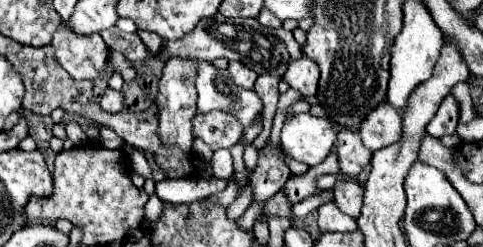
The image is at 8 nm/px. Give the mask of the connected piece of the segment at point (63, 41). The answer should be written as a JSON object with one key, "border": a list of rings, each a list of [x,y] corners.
{"border":[[[63,21],[55,31],[51,45],[61,67],[77,81],[93,81],[109,67],[109,47],[99,33],[79,35]]]}

